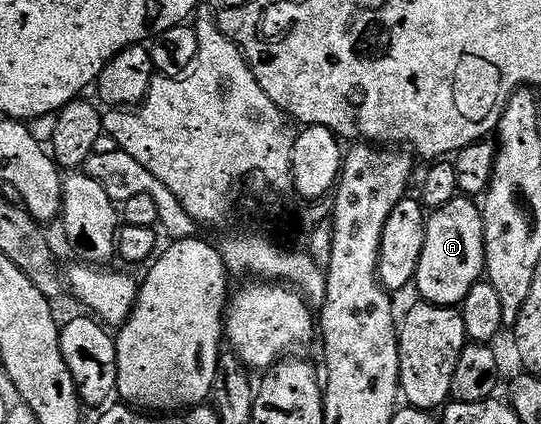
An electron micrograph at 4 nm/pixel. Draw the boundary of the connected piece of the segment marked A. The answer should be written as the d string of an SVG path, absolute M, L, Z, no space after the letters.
M456 196L428 217L425 248L421 252L421 260L415 273L415 282L424 302L431 302L434 306L458 307L465 300L465 296L469 296L471 289L484 277L487 257L483 235L483 212L476 203L474 206L471 202L474 201L470 197Z

